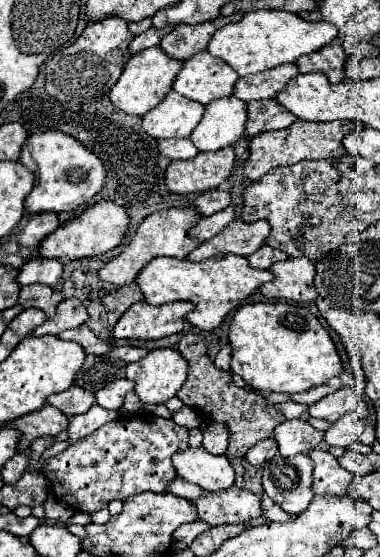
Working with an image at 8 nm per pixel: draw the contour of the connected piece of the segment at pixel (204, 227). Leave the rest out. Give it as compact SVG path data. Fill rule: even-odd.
M234 205L222 209L220 213L214 213L210 217L202 217L200 223L196 223L196 227L192 229L190 235L200 239L200 241L208 241L210 237L214 237L222 229L226 229L232 223L232 219L236 219L236 207Z

